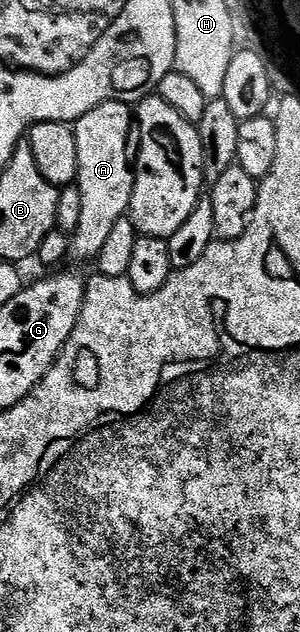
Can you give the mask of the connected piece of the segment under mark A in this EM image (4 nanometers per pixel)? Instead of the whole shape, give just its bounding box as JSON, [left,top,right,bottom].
[70,101,135,263]

